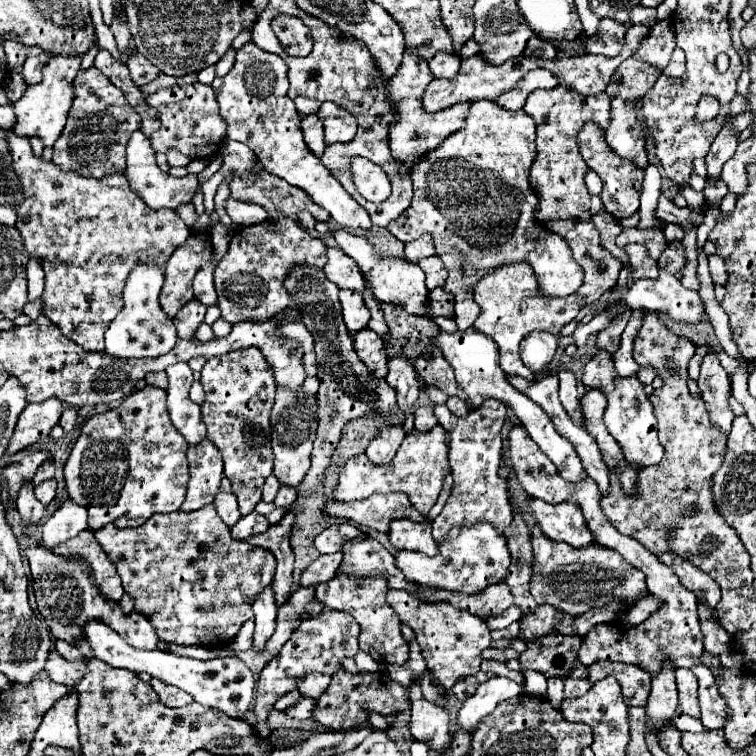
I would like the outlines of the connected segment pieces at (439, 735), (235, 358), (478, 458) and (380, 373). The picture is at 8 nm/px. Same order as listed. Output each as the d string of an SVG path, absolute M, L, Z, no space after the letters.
M416 691L416 701L412 701L410 735L414 739L426 741L430 749L442 751L450 747L448 713L430 701L424 701L422 691Z
M246 347L226 355L230 363L206 361L200 383L204 385L202 421L208 429L206 439L212 441L224 459L224 475L232 483L232 493L238 497L240 513L248 515L262 497L262 485L272 473L270 447L270 413L274 405L274 373L264 355L256 347Z
M496 399L484 401L484 407L471 410L466 417L454 417L446 405L434 405L434 415L438 423L450 435L448 459L454 475L452 495L444 505L442 513L432 521L432 535L440 543L452 527L470 527L470 523L488 521L502 535L508 525L512 525L512 507L506 495L506 481L498 475L500 469L500 449L502 449L502 425L506 421L506 407Z
M370 329L358 331L354 337L354 349L356 349L358 357L362 359L362 363L370 369L374 379L386 379L388 357L386 357L382 339L374 331L370 331Z

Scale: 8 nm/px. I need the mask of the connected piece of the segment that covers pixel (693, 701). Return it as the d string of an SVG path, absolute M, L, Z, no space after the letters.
M686 668L676 669L676 685L680 695L680 709L690 717L700 717L698 705L698 679Z

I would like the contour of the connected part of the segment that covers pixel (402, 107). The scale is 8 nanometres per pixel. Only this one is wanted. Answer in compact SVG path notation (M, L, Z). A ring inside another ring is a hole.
M404 51L404 59L398 71L390 79L386 79L386 87L384 87L394 115L394 121L390 123L390 139L388 139L390 151L392 157L398 161L398 165L406 167L408 175L430 149L436 149L448 135L452 135L452 131L458 131L470 107L470 103L460 103L438 113L428 113L422 105L422 95L430 81L432 81L432 73L428 69L426 59L420 59L416 51Z

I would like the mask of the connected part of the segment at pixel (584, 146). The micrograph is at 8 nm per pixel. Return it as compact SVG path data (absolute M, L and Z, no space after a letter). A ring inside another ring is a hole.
M588 123L588 125L584 127L584 131L580 131L578 143L580 143L580 153L584 155L588 167L590 167L592 171L596 171L596 173L600 175L602 183L604 183L604 189L602 189L602 193L600 193L602 203L604 203L604 209L606 209L612 217L616 217L616 219L624 219L624 217L630 217L632 213L636 213L636 211L638 211L638 203L640 203L642 171L636 169L636 167L632 167L632 163L620 159L620 157L608 147L608 143L602 139L602 131L600 131L596 125L592 125L592 123Z

